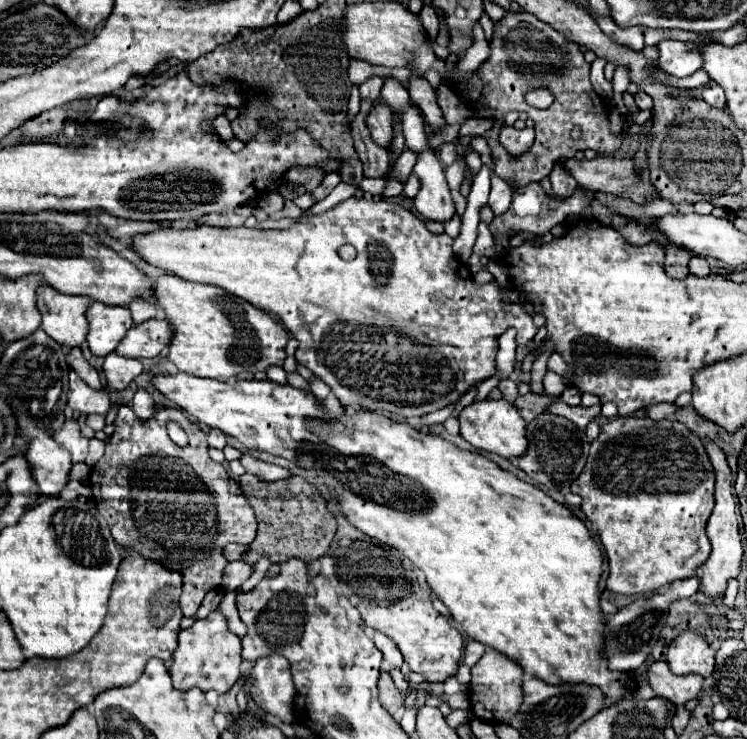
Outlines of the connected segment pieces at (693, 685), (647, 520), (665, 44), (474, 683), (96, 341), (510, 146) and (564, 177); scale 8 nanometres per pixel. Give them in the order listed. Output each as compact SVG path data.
M656 661L648 667L648 681L656 695L666 697L674 705L684 705L698 697L704 679L698 675L674 675L666 661Z
M618 417L612 419L610 423L602 425L602 431L598 435L598 439L590 445L590 457L586 461L586 469L584 473L572 483L572 491L578 493L584 501L582 501L582 511L588 517L588 521L592 525L596 525L600 541L606 549L608 555L608 565L610 565L610 575L606 581L606 587L614 593L620 595L642 595L642 593L656 593L662 585L668 585L676 579L686 579L692 577L696 573L696 569L706 561L706 557L710 555L710 541L706 537L706 521L712 513L714 507L714 469L710 465L708 453L704 449L704 443L698 435L694 435L684 423L678 421L652 421L650 417Z
M662 41L658 45L660 49L660 67L674 75L674 77L688 77L694 71L702 69L702 55L700 55L700 45L690 41L690 43L680 43L680 41Z
M486 649L482 659L472 667L470 681L470 703L478 719L488 723L508 723L522 705L522 669L494 649Z
M94 301L86 317L90 323L88 347L96 357L106 357L112 351L116 351L118 343L132 327L132 317L128 307L110 307Z
M502 125L500 127L500 135L498 135L498 143L512 155L512 157L520 157L522 153L526 153L530 149L530 145L534 143L534 129L522 129L518 131L512 125Z
M562 161L554 163L554 169L550 173L550 181L552 181L554 193L562 195L562 197L570 197L570 193L574 193L574 189L578 187L578 183L574 181L574 177L564 169Z

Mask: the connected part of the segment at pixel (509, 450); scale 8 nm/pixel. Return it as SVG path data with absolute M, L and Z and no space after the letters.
M478 401L468 405L462 413L460 413L460 435L476 449L488 451L488 453L496 453L504 459L514 459L514 457L522 457L522 453L526 453L526 421L520 417L518 409L504 401Z

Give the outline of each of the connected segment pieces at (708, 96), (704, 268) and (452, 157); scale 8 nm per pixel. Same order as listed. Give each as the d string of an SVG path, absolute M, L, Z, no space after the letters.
M712 85L712 87L704 87L702 89L702 99L718 109L726 109L726 99L724 99L724 89L720 85Z
M694 255L694 257L690 259L690 263L688 263L688 269L690 269L690 273L694 273L694 275L702 275L702 277L710 275L708 261L706 261L704 257L698 257L698 255Z
M444 143L440 149L440 161L444 167L452 165L456 161L456 151L454 151L454 143Z

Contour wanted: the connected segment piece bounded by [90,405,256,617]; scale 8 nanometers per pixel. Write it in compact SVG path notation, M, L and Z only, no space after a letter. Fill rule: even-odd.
M122 405L122 407L118 409L118 417L116 417L116 421L114 421L114 429L116 429L116 431L114 431L112 439L106 443L106 453L104 453L104 457L92 467L92 473L90 473L92 499L96 501L96 507L98 507L100 515L108 521L108 525L110 525L110 529L112 529L112 537L116 539L116 543L118 543L122 549L126 549L126 551L136 551L136 553L144 555L148 561L156 561L156 563L160 563L162 567L166 567L166 569L170 569L170 571L178 571L178 573L182 575L182 579L184 579L184 581L182 581L184 597L180 597L180 609L182 609L182 615L184 615L184 617L194 617L196 611L198 611L198 607L200 607L200 603L202 603L202 599L204 599L204 595L206 595L208 591L212 591L212 589L220 589L220 585L222 585L222 573L224 573L224 567L226 567L226 563L228 563L228 561L224 559L224 555L222 555L222 553L224 553L224 547L226 547L228 543L252 543L252 541L254 541L254 537L256 537L256 517L254 517L254 511L252 511L252 507L246 503L246 499L242 497L240 485L226 473L224 465L214 463L214 461L208 457L206 433L204 433L192 419L188 419L182 411L178 411L178 409L158 409L152 419L148 419L146 423L142 423L142 421L138 421L138 417L134 415L132 407ZM168 421L176 421L176 423L186 431L186 435L188 435L188 445L186 445L186 447L178 447L178 445L168 437L168 433L166 433L166 423L168 423Z

